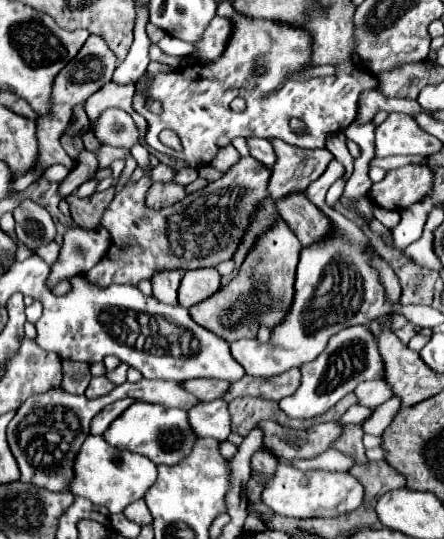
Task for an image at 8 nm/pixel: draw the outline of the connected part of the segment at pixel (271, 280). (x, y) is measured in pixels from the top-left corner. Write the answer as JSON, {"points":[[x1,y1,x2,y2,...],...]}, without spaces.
{"points":[[276,216,276,222,264,234,260,234,256,244,246,254,238,274,216,294,192,306,190,316,226,342,256,338,258,326,266,326,270,330,276,328,284,322,294,302,294,276,300,250,302,244,298,242,296,234,292,234,286,222]]}

